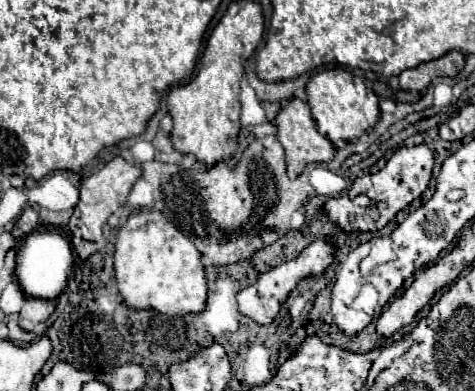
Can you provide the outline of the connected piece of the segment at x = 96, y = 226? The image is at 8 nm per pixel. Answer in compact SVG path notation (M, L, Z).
M113 157L109 163L105 163L97 173L83 179L81 183L81 199L75 205L75 211L69 221L69 229L73 235L79 235L87 241L101 241L103 239L103 225L109 219L111 213L115 213L121 205L127 203L127 195L131 193L131 187L141 177L141 169L137 165L127 163L123 157Z

